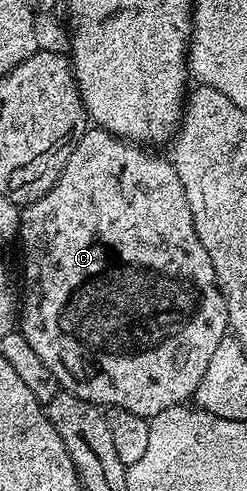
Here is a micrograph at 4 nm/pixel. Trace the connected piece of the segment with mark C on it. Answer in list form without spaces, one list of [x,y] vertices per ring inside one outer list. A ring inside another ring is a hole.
[[[93,126],[80,138],[78,145],[74,145],[74,153],[70,153],[70,161],[66,161],[66,169],[62,169],[58,181],[41,199],[27,204],[19,212],[18,232],[18,247],[20,245],[24,250],[24,285],[22,281],[18,327],[24,332],[26,341],[30,341],[34,353],[38,353],[46,369],[54,373],[57,384],[74,397],[95,403],[101,409],[121,407],[147,420],[162,413],[162,409],[187,404],[195,396],[198,381],[202,381],[210,357],[214,357],[214,349],[218,349],[218,341],[230,331],[226,301],[216,284],[214,265],[210,265],[210,257],[206,249],[202,249],[202,241],[198,241],[194,217],[190,217],[190,204],[186,201],[186,189],[182,189],[182,181],[178,181],[178,173],[171,162],[152,151],[155,150],[119,139],[101,127]]]

